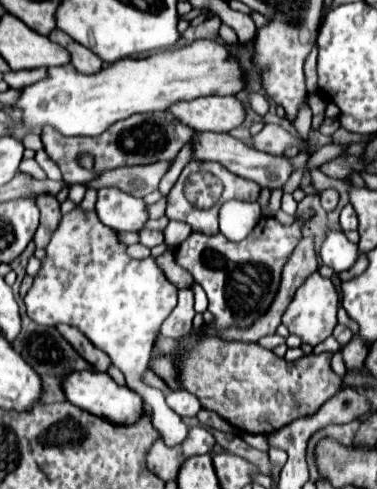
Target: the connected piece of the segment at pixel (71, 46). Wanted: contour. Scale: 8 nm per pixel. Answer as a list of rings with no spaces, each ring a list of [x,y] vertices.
[[[55,30],[55,34],[49,34],[49,40],[59,42],[69,54],[71,54],[71,66],[83,74],[95,74],[97,70],[101,70],[103,62],[97,54],[93,54],[89,48],[81,46],[79,42],[75,42],[71,36],[67,36],[61,30]]]

